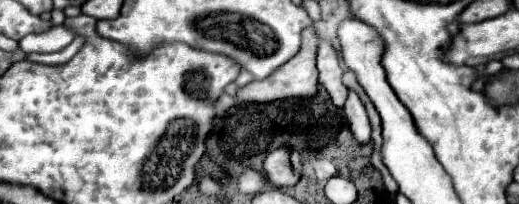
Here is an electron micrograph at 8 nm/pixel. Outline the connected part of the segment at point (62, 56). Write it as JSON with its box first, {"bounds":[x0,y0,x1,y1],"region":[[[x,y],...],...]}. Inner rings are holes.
{"bounds":[27,36,84,65],"region":[[[77,36],[70,45],[58,52],[49,54],[32,53],[27,55],[27,59],[42,64],[59,65],[68,62],[82,47],[84,38]]]}

